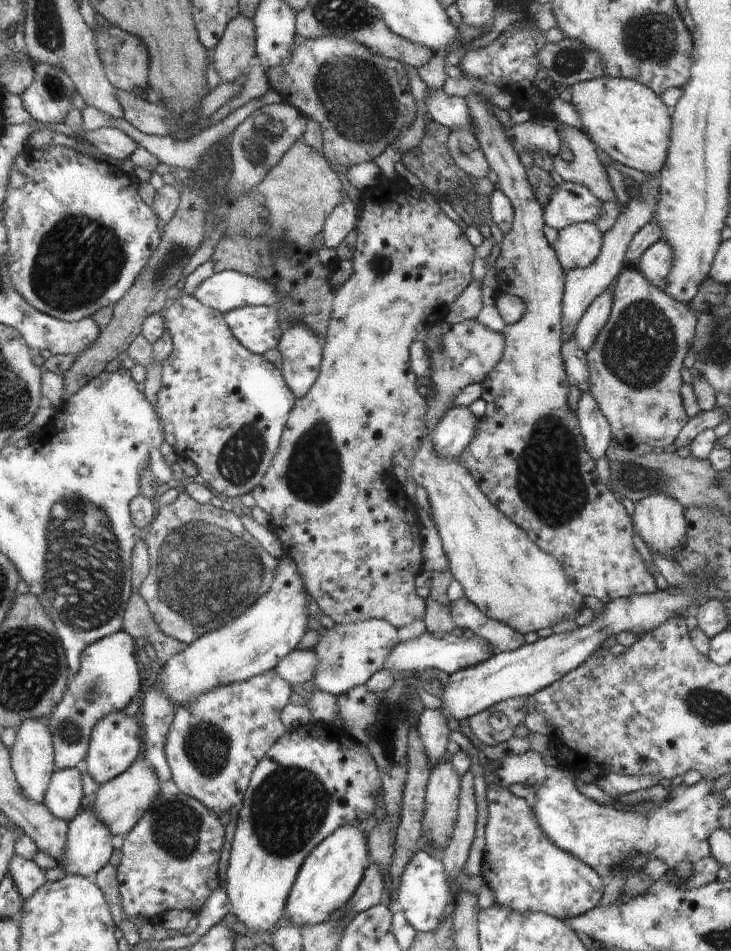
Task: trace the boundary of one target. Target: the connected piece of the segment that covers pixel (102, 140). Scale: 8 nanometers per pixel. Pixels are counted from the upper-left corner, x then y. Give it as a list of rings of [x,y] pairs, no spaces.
[[[116,125],[114,128],[100,128],[100,130],[86,131],[86,136],[94,147],[99,149],[100,153],[118,160],[131,158],[142,144],[130,136],[125,126]]]

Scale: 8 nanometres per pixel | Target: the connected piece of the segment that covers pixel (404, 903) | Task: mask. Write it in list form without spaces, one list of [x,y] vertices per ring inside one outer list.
[[[418,851],[402,872],[396,893],[397,909],[404,913],[408,924],[420,932],[434,932],[450,918],[448,908],[453,906],[454,898],[450,892],[448,870],[442,861]]]

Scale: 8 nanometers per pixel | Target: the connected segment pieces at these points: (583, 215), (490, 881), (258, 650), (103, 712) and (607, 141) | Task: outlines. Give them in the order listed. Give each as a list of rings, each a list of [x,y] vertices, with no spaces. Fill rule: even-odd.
[[[559,181],[558,187],[543,206],[546,223],[554,230],[575,223],[592,223],[599,218],[603,201],[591,193],[584,185],[569,181]]]
[[[468,719],[458,721],[461,732],[469,738],[472,746],[478,751],[478,758],[480,758],[482,770],[484,770],[484,780],[486,780],[486,786],[488,786],[486,788],[488,820],[486,820],[486,826],[484,826],[486,848],[484,848],[484,864],[482,864],[481,877],[494,890],[495,902],[516,909],[516,912],[524,914],[526,912],[543,912],[558,918],[558,920],[575,919],[577,916],[586,915],[594,906],[598,906],[598,902],[602,898],[603,877],[591,865],[584,864],[584,861],[581,861],[579,857],[572,856],[572,853],[558,848],[552,840],[546,838],[543,828],[536,822],[535,808],[530,804],[530,798],[514,795],[496,780],[496,776],[494,776],[496,770],[492,768],[493,762],[488,760],[482,752],[482,743],[472,732],[470,722],[468,722]]]
[[[283,555],[275,571],[271,590],[260,596],[258,602],[238,619],[199,638],[186,652],[164,664],[158,676],[160,690],[170,700],[176,700],[176,704],[184,706],[204,692],[250,680],[278,667],[306,634],[308,608],[304,586],[307,586],[307,582],[302,573],[298,576],[298,572],[300,570],[296,562],[290,556]]]
[[[124,629],[91,644],[84,651],[80,674],[73,676],[63,703],[50,717],[52,732],[55,733],[57,770],[81,768],[88,760],[95,728],[106,716],[128,708],[141,693],[142,678],[134,656],[136,649],[134,637]]]
[[[604,75],[567,89],[571,96],[569,102],[577,108],[582,121],[581,129],[612,160],[644,174],[656,174],[666,166],[667,148],[671,146],[672,111],[648,85]]]

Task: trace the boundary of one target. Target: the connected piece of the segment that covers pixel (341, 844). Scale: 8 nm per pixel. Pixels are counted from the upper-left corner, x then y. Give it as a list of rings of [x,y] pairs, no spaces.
[[[357,826],[340,827],[334,835],[320,843],[303,863],[291,898],[287,899],[288,919],[297,927],[327,923],[330,916],[343,908],[359,888],[371,861],[367,836]]]

